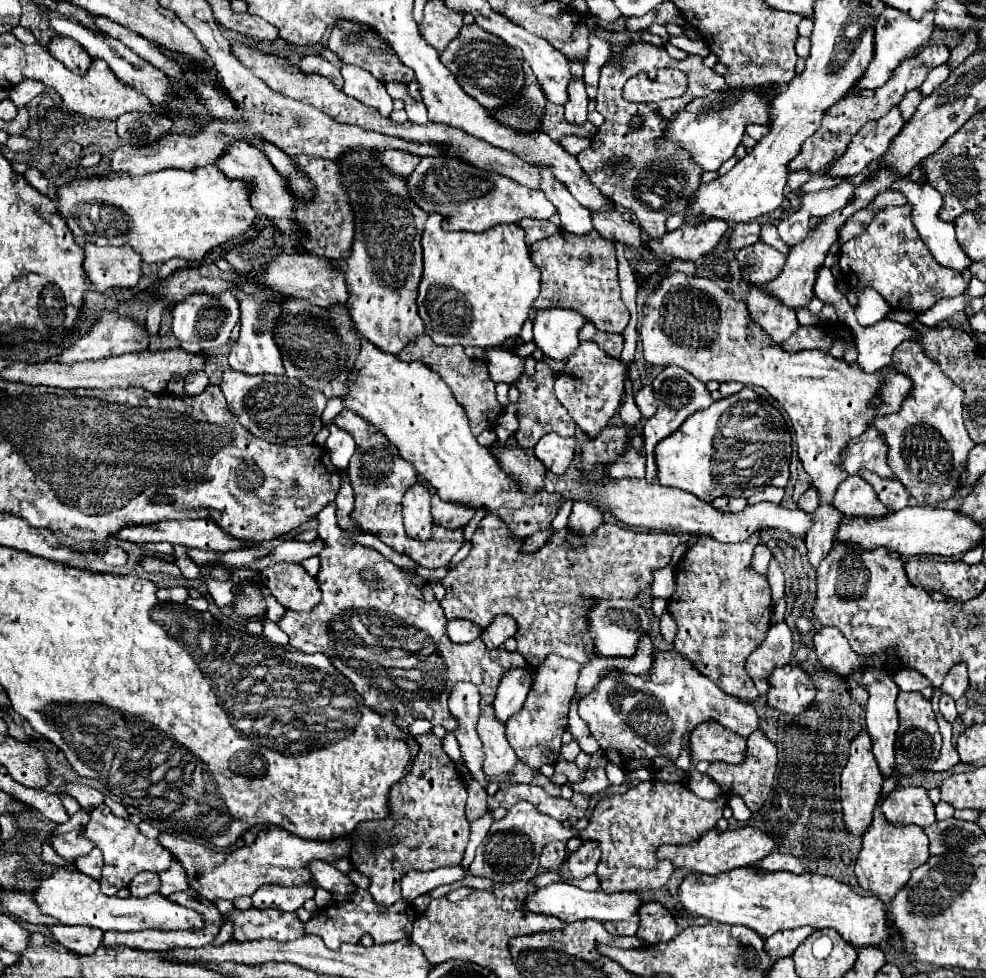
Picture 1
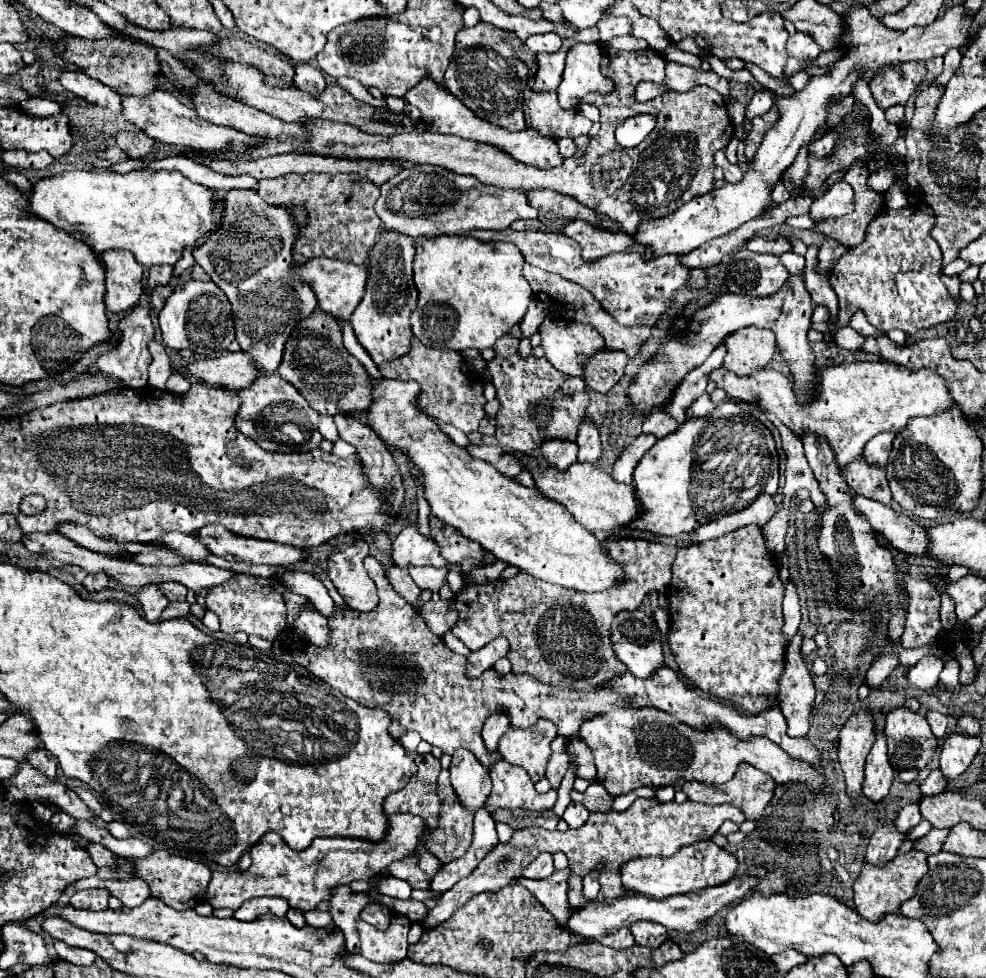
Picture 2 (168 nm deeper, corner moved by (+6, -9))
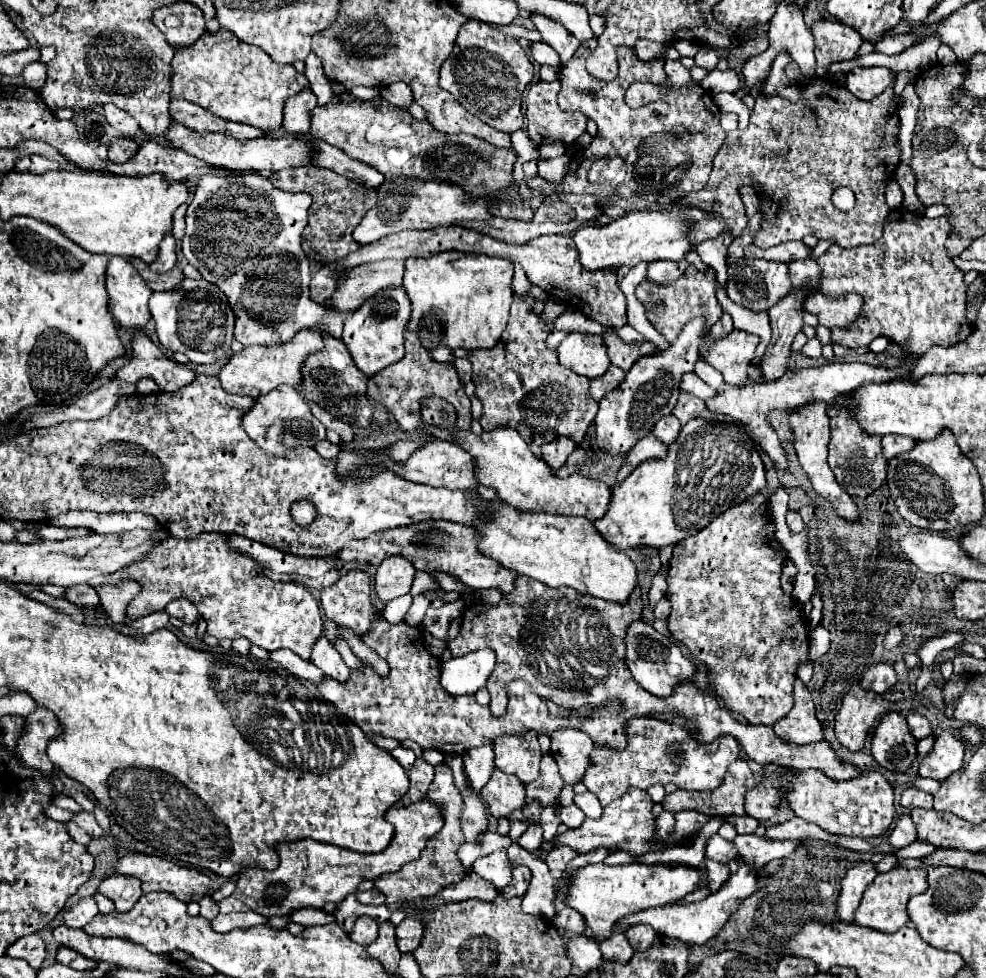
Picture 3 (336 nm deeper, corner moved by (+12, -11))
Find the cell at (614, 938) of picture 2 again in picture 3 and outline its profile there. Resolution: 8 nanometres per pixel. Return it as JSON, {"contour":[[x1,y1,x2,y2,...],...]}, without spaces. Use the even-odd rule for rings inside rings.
{"contour":[[622,931,612,933,608,939,602,939,598,945,600,945,602,957,610,959,610,961,628,961,634,955,634,949,630,947,630,943]]}

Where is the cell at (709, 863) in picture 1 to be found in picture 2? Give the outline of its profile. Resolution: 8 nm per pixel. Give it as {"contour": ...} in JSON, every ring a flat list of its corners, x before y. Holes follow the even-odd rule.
{"contour":[[700,841,696,845,688,845,680,849,672,857,640,857,628,861,624,867,620,867,620,877,624,883,624,889,628,889,634,895,650,895,652,899,664,899,672,895,686,895,698,889,716,887,726,881,730,881,736,873,738,861,734,855,730,855,726,849,718,847,714,841]]}

